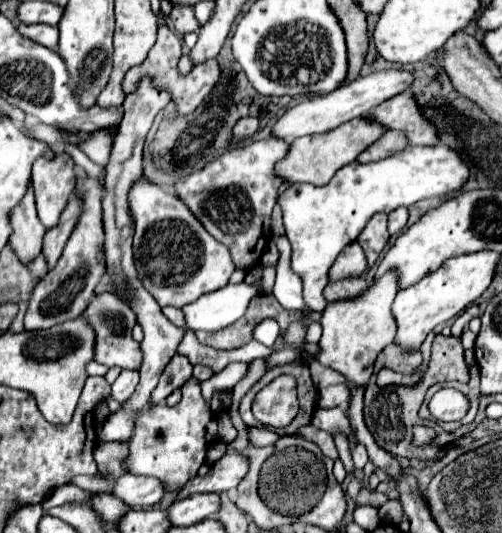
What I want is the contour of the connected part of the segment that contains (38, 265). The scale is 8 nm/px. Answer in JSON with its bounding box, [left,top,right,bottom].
[30,254,48,278]

